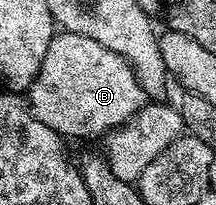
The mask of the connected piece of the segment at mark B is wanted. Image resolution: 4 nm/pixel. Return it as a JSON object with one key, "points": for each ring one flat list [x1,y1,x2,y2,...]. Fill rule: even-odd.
{"points":[[56,32,50,40,50,48,46,48,42,68,38,68,38,76,26,92,26,101,34,117,42,120,46,128,71,140,92,138,95,134,107,135,109,130,114,130,134,118,145,106,146,97,142,85,135,78,132,66,118,53,104,48,102,44,87,36]]}

